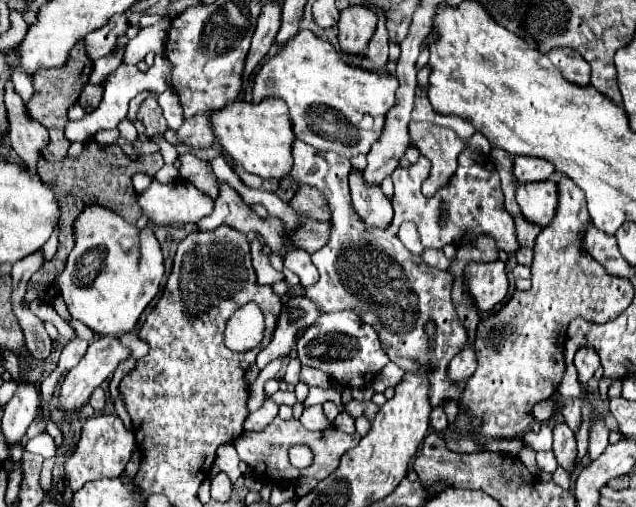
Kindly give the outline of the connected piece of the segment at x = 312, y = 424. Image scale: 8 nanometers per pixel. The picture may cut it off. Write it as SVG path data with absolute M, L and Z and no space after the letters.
M311 405L303 411L301 415L301 423L307 427L307 429L325 429L329 427L331 423L327 421L327 415L323 413L323 407L321 405Z

